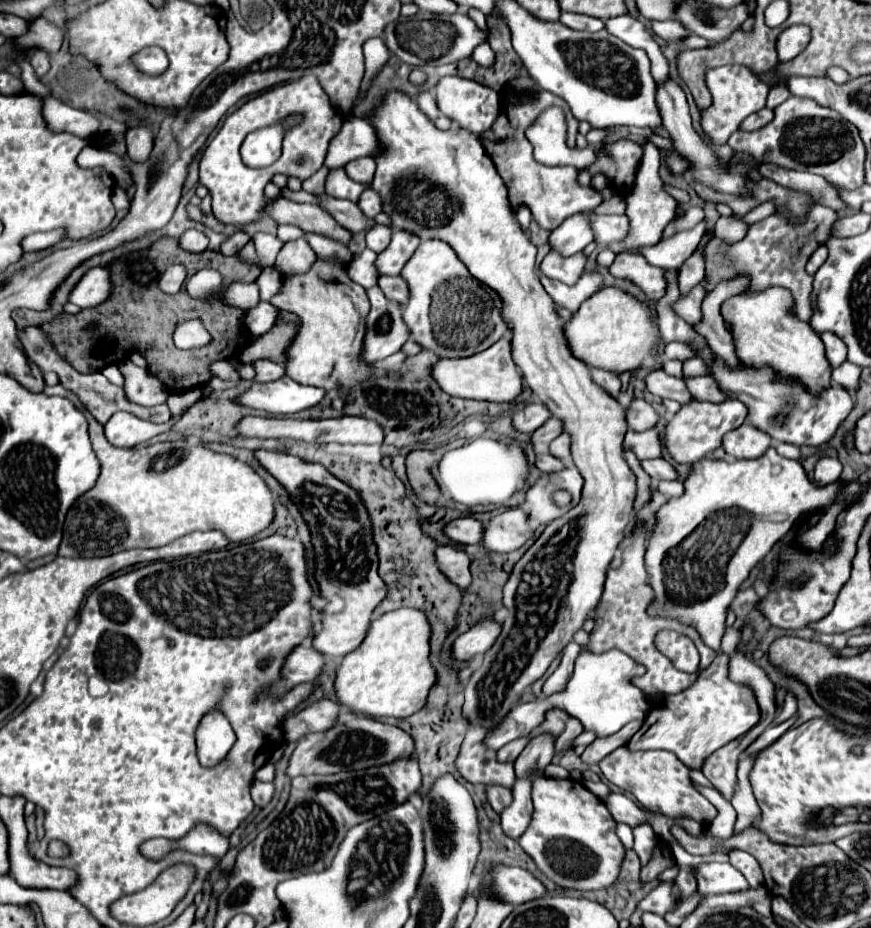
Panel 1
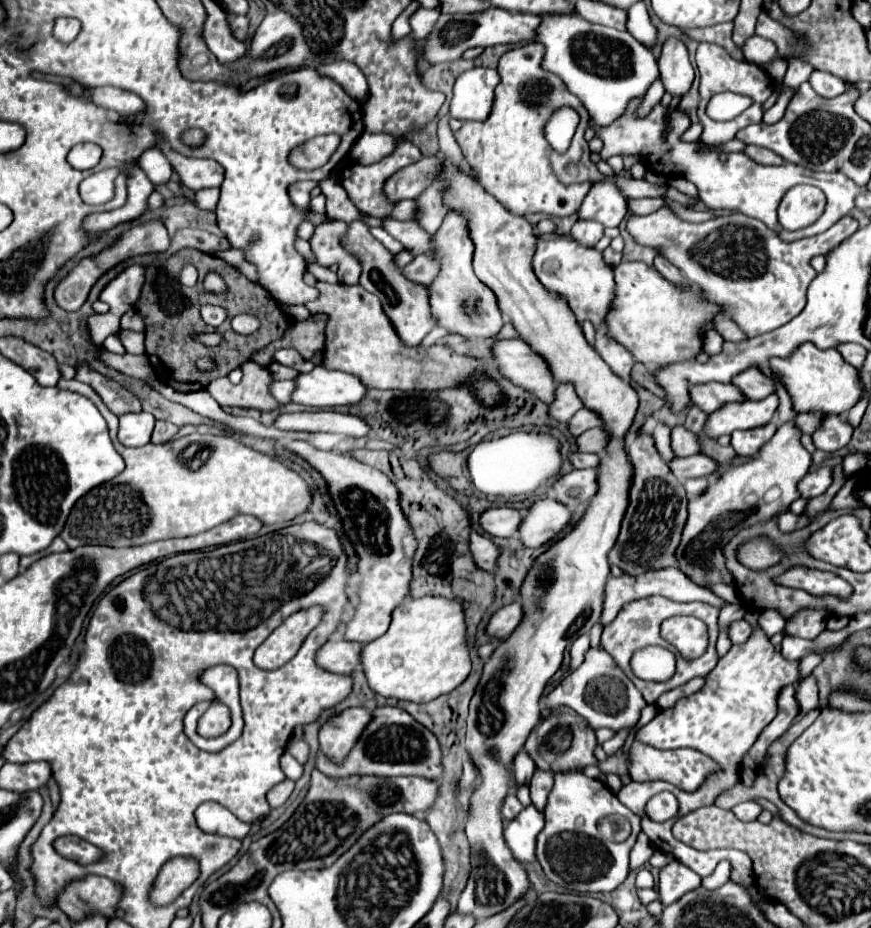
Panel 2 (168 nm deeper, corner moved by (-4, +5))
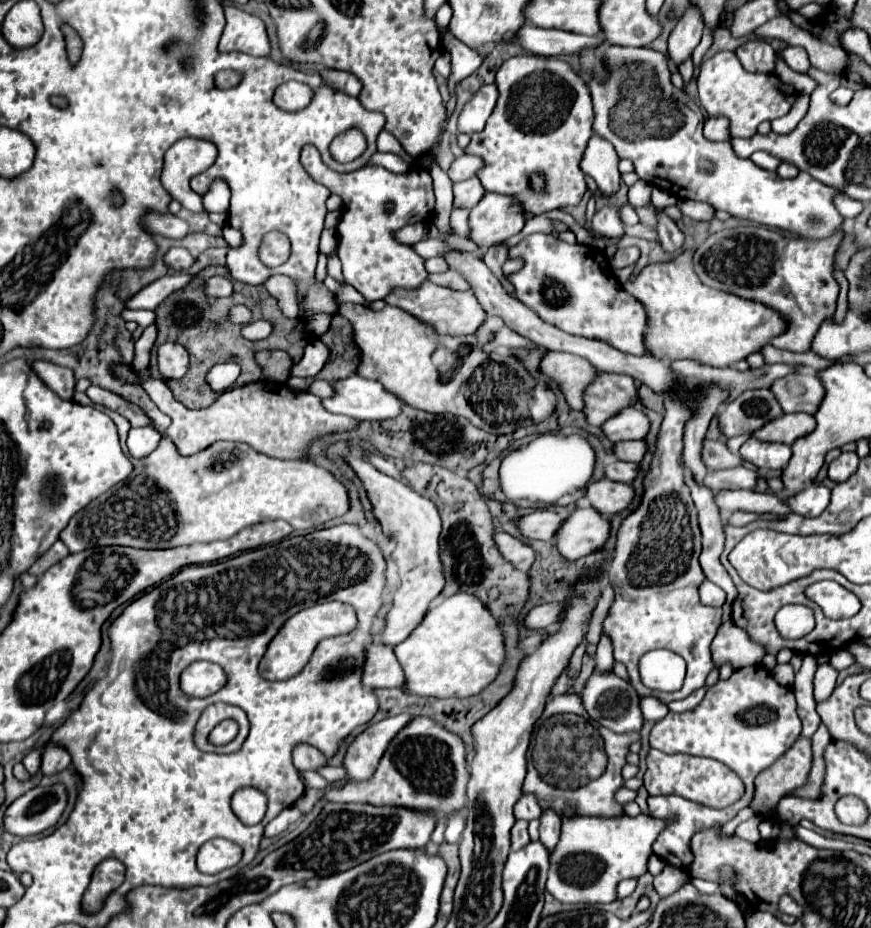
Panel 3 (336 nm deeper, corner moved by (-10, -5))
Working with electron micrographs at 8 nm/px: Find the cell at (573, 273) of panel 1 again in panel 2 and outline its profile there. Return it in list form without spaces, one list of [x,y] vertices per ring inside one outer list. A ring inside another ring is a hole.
[[[579,219],[573,229],[571,235],[575,237],[577,243],[585,245],[585,247],[595,247],[595,243],[603,237],[603,225],[599,221],[591,221],[591,219]]]

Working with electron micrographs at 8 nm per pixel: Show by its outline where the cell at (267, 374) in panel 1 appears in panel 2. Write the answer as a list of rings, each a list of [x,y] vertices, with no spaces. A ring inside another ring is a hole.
[[[279,349],[279,351],[275,353],[275,361],[281,363],[281,365],[287,365],[287,367],[293,367],[293,369],[297,369],[299,373],[307,373],[309,369],[315,367],[315,365],[311,365],[309,361],[305,361],[305,359],[301,357],[301,353],[295,351],[295,349]]]

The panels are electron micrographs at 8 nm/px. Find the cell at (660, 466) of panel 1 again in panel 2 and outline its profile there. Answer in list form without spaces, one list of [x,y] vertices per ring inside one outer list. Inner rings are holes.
[[[697,455],[697,457],[677,457],[675,461],[669,463],[673,469],[675,477],[679,479],[689,479],[689,477],[711,477],[717,469],[719,463],[709,457],[709,455]]]

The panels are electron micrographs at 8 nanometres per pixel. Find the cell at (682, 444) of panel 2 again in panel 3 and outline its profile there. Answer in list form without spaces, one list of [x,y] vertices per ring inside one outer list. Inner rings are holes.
[[[703,441],[703,463],[707,463],[707,469],[729,469],[737,467],[741,463],[739,455],[733,455],[725,443],[721,441]]]

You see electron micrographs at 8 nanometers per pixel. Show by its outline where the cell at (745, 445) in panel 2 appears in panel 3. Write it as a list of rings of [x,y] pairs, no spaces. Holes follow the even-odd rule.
[[[749,437],[741,449],[741,457],[759,469],[783,469],[791,457],[791,447],[785,443],[763,443]]]

